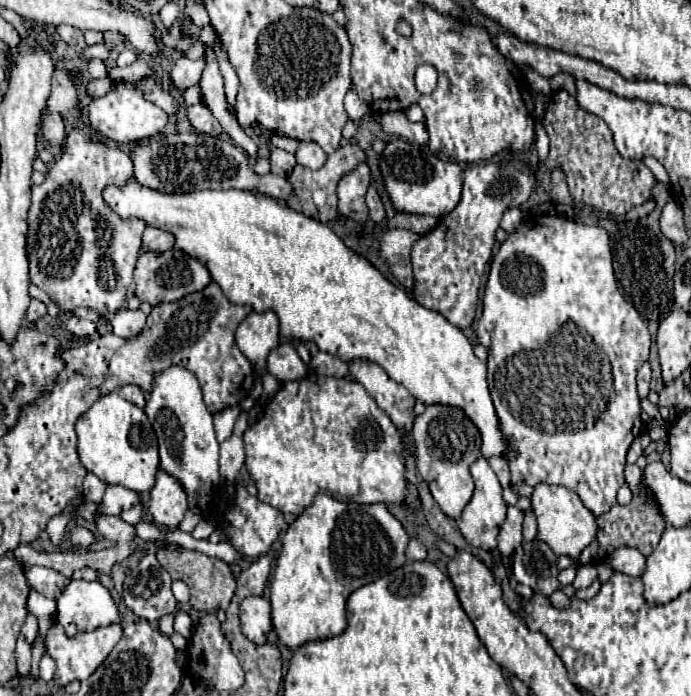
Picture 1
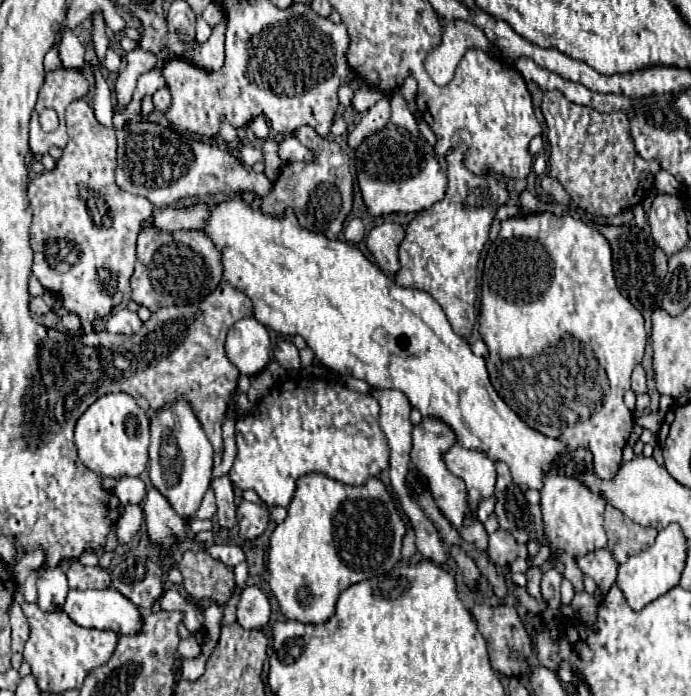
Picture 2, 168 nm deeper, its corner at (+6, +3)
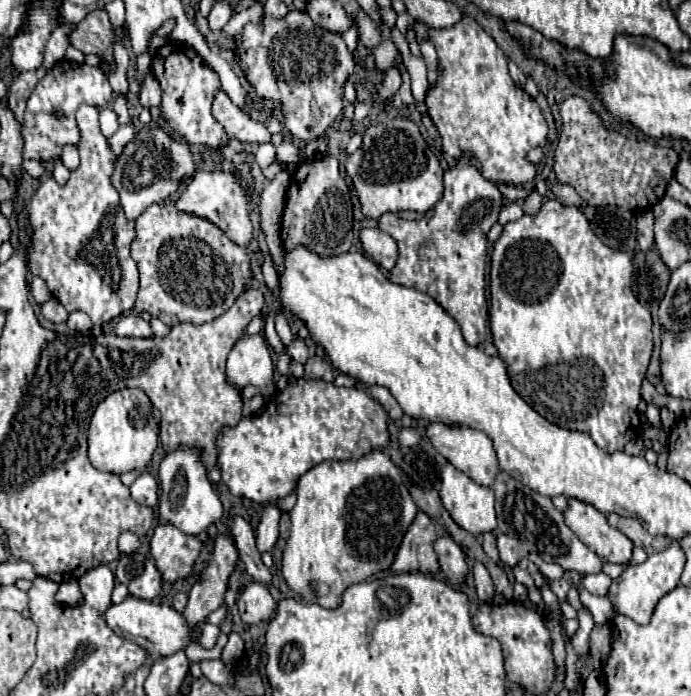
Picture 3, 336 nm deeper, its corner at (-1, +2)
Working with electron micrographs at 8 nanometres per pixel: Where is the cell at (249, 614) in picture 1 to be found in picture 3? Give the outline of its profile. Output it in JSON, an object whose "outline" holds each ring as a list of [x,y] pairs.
{"outline":[[[251,582],[237,600],[241,620],[247,624],[259,624],[273,616],[277,604],[269,592],[269,588],[261,582]]]}

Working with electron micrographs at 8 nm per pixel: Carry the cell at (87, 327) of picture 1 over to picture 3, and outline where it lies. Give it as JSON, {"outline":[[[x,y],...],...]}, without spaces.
{"outline":[[[71,312],[69,320],[67,320],[67,326],[71,330],[77,330],[77,332],[87,332],[91,328],[91,320],[83,312]]]}

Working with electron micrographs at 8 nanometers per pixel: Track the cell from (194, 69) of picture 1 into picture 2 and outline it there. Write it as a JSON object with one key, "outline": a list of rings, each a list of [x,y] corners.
{"outline":[[[148,71],[138,77],[138,85],[134,89],[134,97],[128,103],[126,111],[114,113],[114,125],[104,127],[96,121],[92,107],[88,101],[78,99],[72,101],[66,109],[66,127],[68,127],[68,143],[64,147],[64,155],[58,161],[54,171],[44,171],[28,183],[28,197],[34,211],[30,243],[34,251],[32,275],[44,285],[46,291],[58,295],[62,299],[62,307],[66,311],[76,313],[82,321],[94,321],[108,315],[116,305],[124,299],[124,289],[128,287],[130,275],[136,263],[136,237],[146,219],[152,217],[152,203],[144,197],[132,195],[116,187],[114,171],[116,171],[116,129],[124,127],[134,115],[140,113],[140,101],[144,95],[164,87],[166,81],[160,73]]]}

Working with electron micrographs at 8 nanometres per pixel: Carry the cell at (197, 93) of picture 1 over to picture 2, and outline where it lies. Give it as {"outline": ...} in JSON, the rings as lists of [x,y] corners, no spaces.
{"outline":[[[166,87],[158,89],[154,95],[152,95],[152,101],[154,101],[154,107],[158,111],[166,111],[170,107],[170,91]]]}

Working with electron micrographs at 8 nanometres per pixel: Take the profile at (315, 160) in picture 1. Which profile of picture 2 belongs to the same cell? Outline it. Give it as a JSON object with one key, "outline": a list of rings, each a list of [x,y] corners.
{"outline":[[[284,137],[278,145],[278,157],[282,163],[292,163],[292,161],[310,161],[312,153],[296,139],[296,137]]]}

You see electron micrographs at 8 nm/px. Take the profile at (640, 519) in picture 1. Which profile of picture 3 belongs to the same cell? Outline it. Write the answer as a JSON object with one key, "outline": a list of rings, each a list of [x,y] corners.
{"outline":[[[609,514],[607,520],[613,528],[623,532],[635,546],[643,548],[645,552],[653,552],[653,536],[635,518],[623,518],[619,514]]]}

